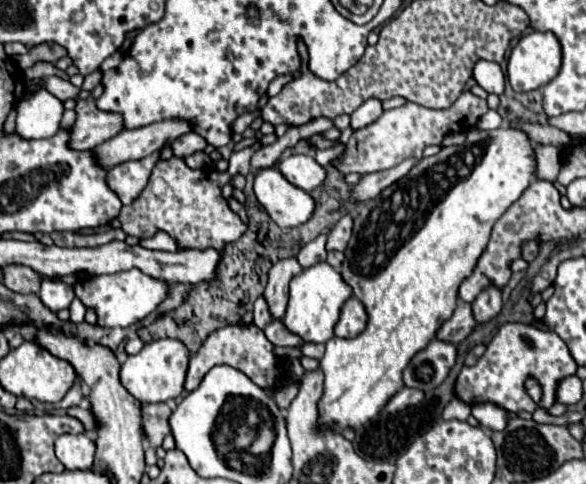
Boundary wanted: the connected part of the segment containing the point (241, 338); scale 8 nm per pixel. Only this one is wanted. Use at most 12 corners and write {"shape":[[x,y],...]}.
{"shape":[[255,323],[213,331],[189,359],[193,391],[213,365],[241,369],[263,389],[289,383]]}

